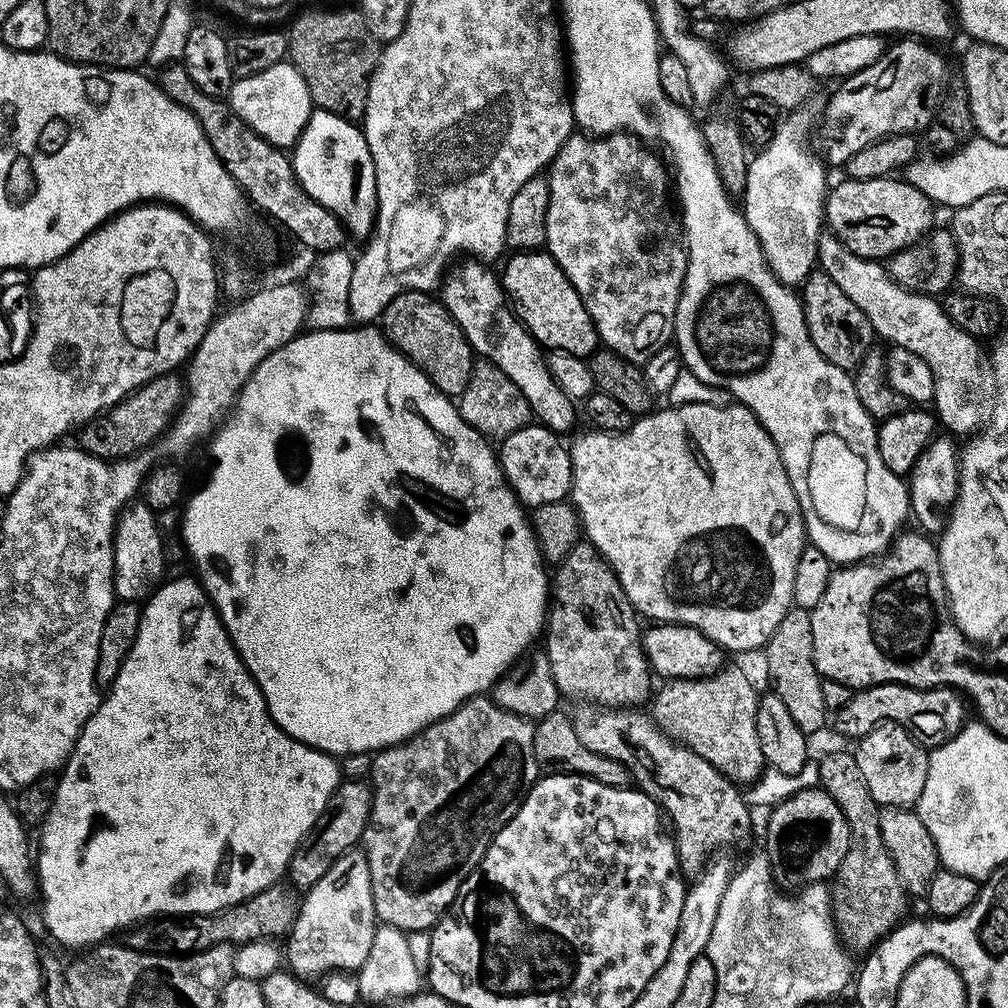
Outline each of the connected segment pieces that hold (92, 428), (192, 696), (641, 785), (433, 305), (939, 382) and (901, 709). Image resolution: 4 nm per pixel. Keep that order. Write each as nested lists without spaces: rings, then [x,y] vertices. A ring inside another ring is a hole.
[[[175,371],[163,372],[134,392],[128,393],[124,399],[106,412],[101,412],[93,420],[79,429],[79,447],[100,460],[124,460],[127,456],[143,453],[152,443],[159,441],[168,431],[168,425],[176,418],[180,405],[186,395],[186,384],[176,377]]]
[[[189,576],[161,583],[143,605],[134,646],[126,662],[122,662],[118,678],[114,678],[107,689],[108,696],[106,692],[95,714],[84,723],[78,742],[56,781],[54,806],[50,806],[50,814],[38,828],[40,852],[38,848],[34,868],[38,873],[39,895],[44,895],[44,924],[49,934],[68,948],[84,950],[103,944],[115,937],[112,936],[115,932],[123,933],[153,918],[217,912],[266,890],[287,873],[294,850],[316,825],[322,810],[326,810],[326,802],[330,802],[330,794],[334,794],[342,779],[340,765],[329,753],[319,752],[287,736],[272,721],[262,690],[258,690],[254,678],[241,662],[212,600],[204,593],[199,579]]]
[[[580,706],[576,713],[571,713],[570,719],[574,726],[574,734],[578,734],[578,738],[582,742],[582,746],[587,746],[589,750],[594,750],[594,754],[602,754],[606,758],[614,758],[618,762],[622,762],[622,766],[628,768],[629,777],[634,781],[635,787],[639,791],[645,792],[646,795],[654,801],[655,804],[659,804],[663,815],[672,819],[671,831],[674,833],[674,839],[676,841],[676,852],[680,855],[680,870],[684,873],[685,877],[692,878],[697,874],[703,872],[705,864],[708,863],[710,857],[713,854],[719,853],[724,850],[727,844],[740,844],[748,835],[752,832],[752,816],[750,811],[750,805],[746,799],[743,791],[739,792],[737,785],[728,777],[723,776],[710,762],[706,762],[706,758],[702,758],[698,754],[694,754],[692,748],[686,748],[682,744],[677,744],[663,728],[659,728],[656,725],[655,720],[647,711],[637,710],[636,708],[601,708],[599,706]]]
[[[403,292],[398,294],[384,307],[382,331],[388,337],[388,341],[406,359],[419,366],[426,374],[426,378],[430,378],[430,382],[439,392],[444,393],[445,396],[458,398],[466,390],[466,382],[470,382],[474,353],[471,346],[468,345],[468,339],[465,338],[464,331],[460,329],[460,323],[449,314],[443,303],[437,297],[435,300],[434,297],[435,295],[427,292]]]
[[[821,235],[817,263],[821,271],[829,274],[846,296],[866,314],[873,333],[879,339],[881,337],[893,347],[918,354],[918,358],[930,366],[934,374],[932,404],[939,423],[943,427],[945,424],[953,437],[971,437],[982,424],[980,412],[976,409],[981,344],[977,337],[962,331],[953,323],[945,314],[943,305],[933,295],[912,292],[902,287],[879,261],[864,260],[850,251],[836,236]]]
[[[875,684],[853,691],[850,702],[835,713],[834,724],[852,742],[870,734],[880,724],[901,724],[925,749],[941,748],[959,734],[966,723],[966,700],[954,688],[911,688],[905,684]]]

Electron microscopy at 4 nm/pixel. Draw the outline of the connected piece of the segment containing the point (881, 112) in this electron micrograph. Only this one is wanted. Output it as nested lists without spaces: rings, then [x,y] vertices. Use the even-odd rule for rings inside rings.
[[[916,38],[897,40],[900,41],[893,48],[883,49],[882,56],[873,65],[843,77],[838,84],[840,89],[829,98],[824,116],[822,112],[822,156],[829,165],[844,166],[863,147],[887,136],[919,133],[919,128],[927,129],[937,119],[940,100],[950,80],[943,54],[935,52],[931,43]]]

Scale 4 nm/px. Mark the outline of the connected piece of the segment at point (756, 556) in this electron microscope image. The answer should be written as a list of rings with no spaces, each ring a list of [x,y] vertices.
[[[729,402],[726,405],[686,404],[665,407],[661,412],[652,410],[633,419],[631,426],[624,432],[591,430],[592,432],[582,433],[573,444],[570,444],[570,500],[580,515],[583,535],[587,543],[596,547],[600,559],[608,561],[626,598],[641,617],[649,616],[652,622],[662,624],[685,624],[697,628],[703,636],[710,638],[719,648],[729,653],[763,649],[770,634],[778,630],[778,622],[782,622],[788,609],[793,607],[794,569],[798,566],[798,558],[806,547],[804,515],[794,494],[794,486],[790,486],[786,466],[782,466],[778,446],[774,446],[770,434],[760,425],[755,414],[743,404]]]

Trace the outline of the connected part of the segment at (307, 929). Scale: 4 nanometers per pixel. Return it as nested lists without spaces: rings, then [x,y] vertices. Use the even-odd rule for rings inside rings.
[[[353,850],[342,854],[342,858],[322,874],[322,879],[303,893],[300,912],[286,940],[287,967],[292,975],[305,982],[316,982],[337,972],[355,973],[370,956],[377,927],[370,866],[364,853]]]

